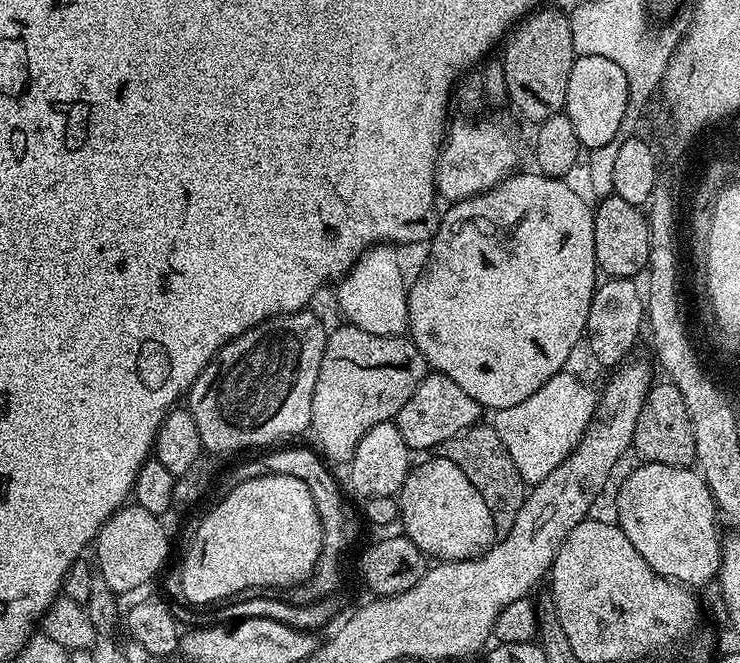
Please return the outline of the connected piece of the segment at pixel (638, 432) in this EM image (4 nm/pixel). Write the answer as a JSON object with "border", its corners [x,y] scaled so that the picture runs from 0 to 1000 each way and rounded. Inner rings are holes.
{"border":[[[907,576],[882,578],[873,594],[868,624],[862,624],[862,643],[857,643],[854,676],[866,695],[912,706],[928,706],[941,692],[941,668],[935,653],[935,632],[930,629],[927,606]]]}

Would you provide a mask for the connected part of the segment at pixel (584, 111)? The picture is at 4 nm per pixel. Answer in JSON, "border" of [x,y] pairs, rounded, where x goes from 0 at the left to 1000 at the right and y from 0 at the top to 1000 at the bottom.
{"border":[[[780,84],[770,106],[770,130],[765,130],[762,169],[770,184],[776,184],[776,202],[781,202],[781,214],[791,225],[819,220],[834,210],[839,204],[843,173],[851,169],[849,119],[841,100],[835,100],[835,94],[824,94],[824,87]]]}

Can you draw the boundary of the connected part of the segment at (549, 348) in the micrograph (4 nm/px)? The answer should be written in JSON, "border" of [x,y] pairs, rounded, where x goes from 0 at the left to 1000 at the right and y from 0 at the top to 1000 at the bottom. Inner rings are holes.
{"border":[[[718,256],[719,259],[699,258],[696,262],[686,264],[676,276],[654,290],[647,290],[642,296],[628,299],[628,302],[618,302],[604,309],[605,315],[599,317],[595,327],[595,338],[586,345],[581,367],[577,370],[580,386],[578,400],[573,404],[573,412],[564,419],[562,424],[555,424],[551,434],[551,498],[550,505],[565,522],[565,528],[576,540],[580,557],[585,561],[596,561],[603,564],[603,570],[609,570],[614,576],[619,576],[619,582],[624,582],[624,588],[630,588],[630,594],[635,594],[635,600],[641,600],[641,606],[649,609],[650,617],[669,618],[672,615],[682,615],[684,612],[696,612],[700,606],[711,606],[711,600],[716,600],[716,594],[722,594],[722,588],[727,588],[738,576],[743,576],[743,570],[749,570],[755,561],[764,560],[768,541],[773,537],[773,529],[778,525],[778,517],[788,514],[792,507],[795,492],[795,475],[797,474],[797,456],[800,446],[805,442],[808,433],[808,406],[805,401],[805,385],[803,383],[803,329],[800,327],[801,315],[797,312],[796,303],[788,302],[780,293],[776,293],[762,268],[750,265],[732,265],[728,258]]]}

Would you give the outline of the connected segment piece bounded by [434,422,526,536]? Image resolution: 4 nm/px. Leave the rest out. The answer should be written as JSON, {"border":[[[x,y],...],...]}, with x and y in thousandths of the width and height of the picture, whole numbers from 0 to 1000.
{"border":[[[650,637],[597,667],[586,682],[593,692],[614,697],[614,703],[641,727],[641,736],[651,745],[657,763],[662,763],[662,781],[668,781],[672,804],[676,808],[689,805],[689,793],[695,793],[695,781],[700,781],[700,769],[708,762],[711,732],[705,715],[700,715],[700,703],[695,703],[695,691],[689,691],[684,673],[678,673],[673,649],[668,649],[664,638]]]}

